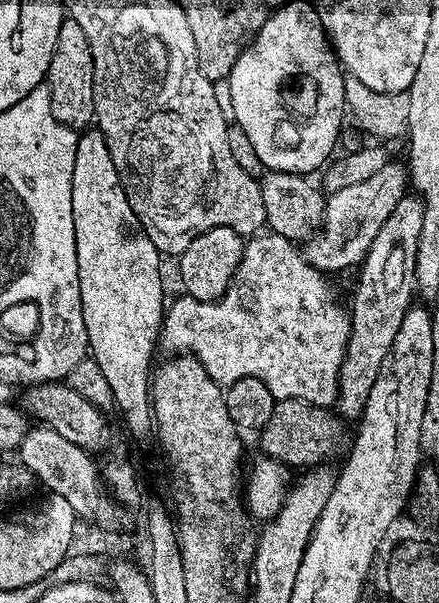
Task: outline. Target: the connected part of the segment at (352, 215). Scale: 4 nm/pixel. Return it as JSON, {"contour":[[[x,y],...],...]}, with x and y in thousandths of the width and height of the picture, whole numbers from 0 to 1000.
{"contour":[[[902,265],[886,267],[859,289],[843,292],[843,299],[825,299],[825,305],[797,305],[797,312],[779,312],[779,318],[745,323],[736,373],[688,408],[692,430],[706,439],[731,451],[818,443],[843,405],[852,405],[852,391],[861,391],[861,378],[879,371],[879,358],[897,352],[907,332],[925,327],[934,295],[923,277],[913,270],[911,275]]]}

